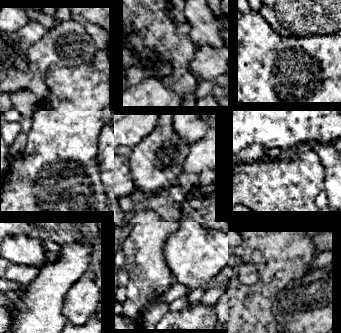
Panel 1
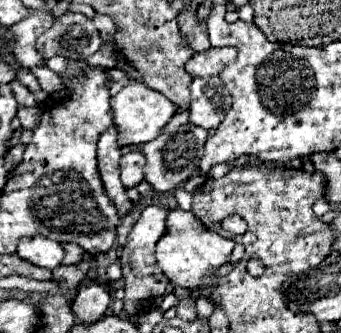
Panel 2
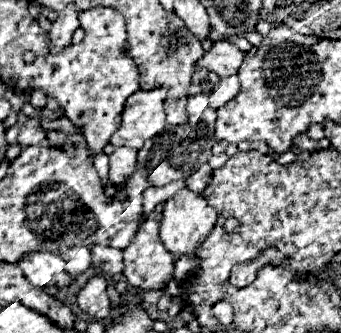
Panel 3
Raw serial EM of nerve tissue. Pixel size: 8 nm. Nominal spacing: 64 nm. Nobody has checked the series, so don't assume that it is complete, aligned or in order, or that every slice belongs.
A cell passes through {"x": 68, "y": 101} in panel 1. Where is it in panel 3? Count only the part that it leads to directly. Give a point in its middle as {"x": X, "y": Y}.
{"x": 51, "y": 202}

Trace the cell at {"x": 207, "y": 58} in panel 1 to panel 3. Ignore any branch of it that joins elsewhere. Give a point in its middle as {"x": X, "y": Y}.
{"x": 225, "y": 59}

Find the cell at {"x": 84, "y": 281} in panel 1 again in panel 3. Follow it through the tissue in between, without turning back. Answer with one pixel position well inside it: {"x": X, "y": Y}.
{"x": 94, "y": 298}

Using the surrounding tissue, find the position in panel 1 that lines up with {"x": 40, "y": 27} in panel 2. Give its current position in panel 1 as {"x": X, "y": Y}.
{"x": 35, "y": 35}

